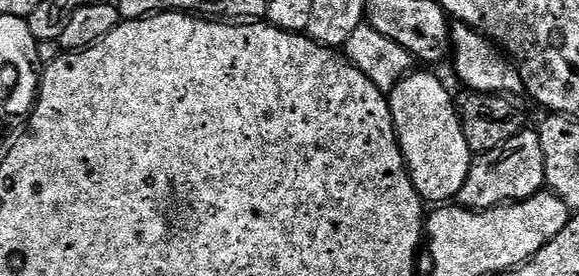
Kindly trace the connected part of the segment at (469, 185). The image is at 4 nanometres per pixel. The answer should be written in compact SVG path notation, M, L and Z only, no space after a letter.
M522 128L503 144L478 153L469 166L463 188L459 188L456 205L466 210L489 210L506 202L521 202L542 193L545 186L545 165L540 133L536 129Z

